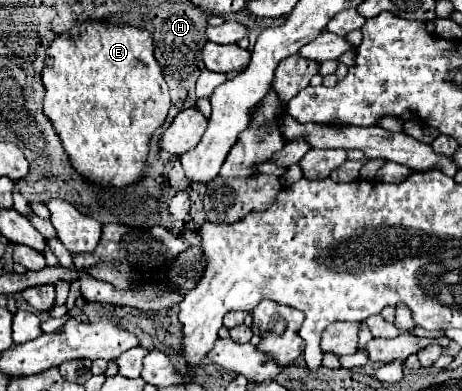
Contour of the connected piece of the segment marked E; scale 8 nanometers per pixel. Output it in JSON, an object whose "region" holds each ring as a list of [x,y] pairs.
{"region":[[[78,23],[54,39],[42,71],[46,87],[44,115],[58,133],[64,153],[84,181],[96,187],[128,187],[144,177],[152,133],[164,125],[170,95],[162,67],[154,57],[152,35],[136,27],[106,27],[104,23]]]}

